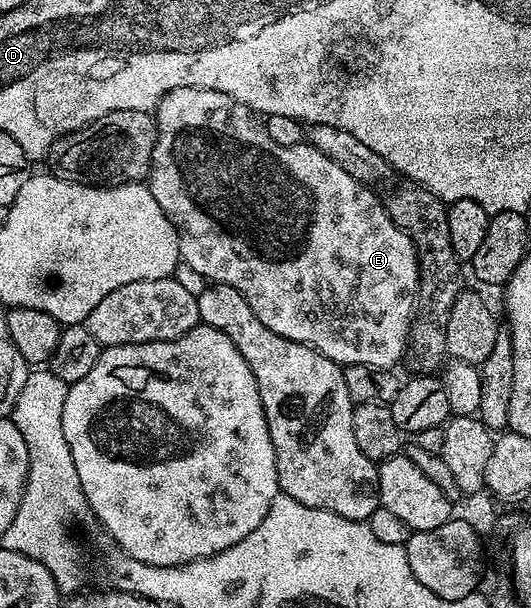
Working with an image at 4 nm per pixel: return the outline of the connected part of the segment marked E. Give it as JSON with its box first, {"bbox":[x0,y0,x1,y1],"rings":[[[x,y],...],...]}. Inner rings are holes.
{"bbox":[147,87,417,369],"rings":[[[179,87],[163,95],[155,110],[157,123],[157,142],[153,148],[153,164],[149,166],[147,184],[155,203],[163,207],[167,219],[177,229],[181,240],[181,260],[184,264],[195,267],[206,282],[235,287],[247,299],[251,311],[275,335],[283,335],[295,343],[310,345],[315,351],[327,355],[336,365],[366,365],[376,369],[393,369],[396,361],[406,356],[409,343],[409,322],[413,320],[413,310],[417,299],[417,248],[413,240],[399,228],[385,209],[385,202],[376,197],[374,190],[362,185],[339,163],[331,163],[323,151],[314,145],[302,143],[295,147],[279,147],[271,135],[267,135],[264,124],[255,116],[253,110],[239,103],[231,95],[200,89],[199,87]]]}

